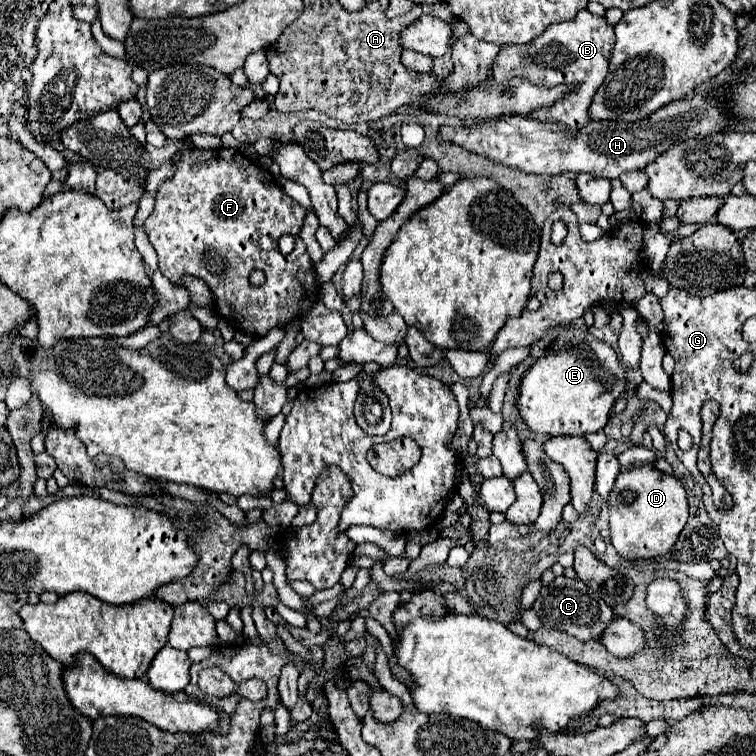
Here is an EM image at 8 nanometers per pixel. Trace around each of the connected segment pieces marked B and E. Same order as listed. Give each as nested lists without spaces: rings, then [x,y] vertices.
[[[580,10],[576,18],[552,24],[530,44],[502,44],[492,64],[494,80],[506,80],[506,76],[526,76],[528,80],[534,80],[534,84],[546,88],[558,84],[576,84],[574,92],[570,92],[566,100],[558,100],[554,108],[542,108],[542,112],[534,112],[534,116],[530,116],[532,120],[562,124],[562,128],[570,128],[572,132],[576,132],[590,122],[588,106],[592,102],[594,92],[606,78],[612,44],[612,26],[602,16],[594,16],[588,10]]]
[[[566,326],[564,332],[548,346],[544,356],[524,372],[516,408],[522,422],[534,434],[546,436],[584,436],[604,428],[612,404],[626,390],[626,372],[616,352],[588,330]]]

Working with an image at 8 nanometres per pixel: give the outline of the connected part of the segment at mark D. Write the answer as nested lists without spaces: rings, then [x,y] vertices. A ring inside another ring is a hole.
[[[650,466],[630,468],[618,474],[618,480],[608,496],[610,506],[610,536],[616,552],[628,560],[654,558],[666,554],[678,534],[686,526],[688,502],[682,484],[664,472]]]

